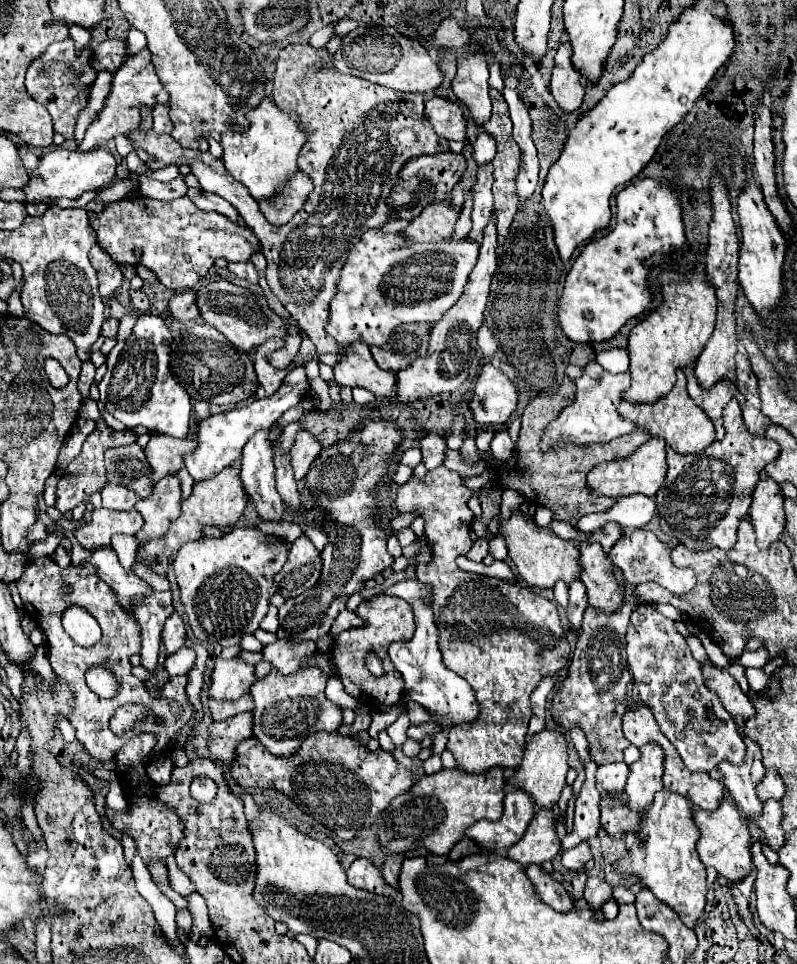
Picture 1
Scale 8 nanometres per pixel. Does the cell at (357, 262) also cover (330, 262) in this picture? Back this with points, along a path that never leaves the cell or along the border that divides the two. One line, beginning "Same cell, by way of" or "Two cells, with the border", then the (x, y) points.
Two cells, with the border (328, 317), (330, 301), (335, 295), (335, 284), (339, 279), (340, 271), (346, 262), (347, 256), (360, 242), (362, 235), (368, 229), (380, 228)

